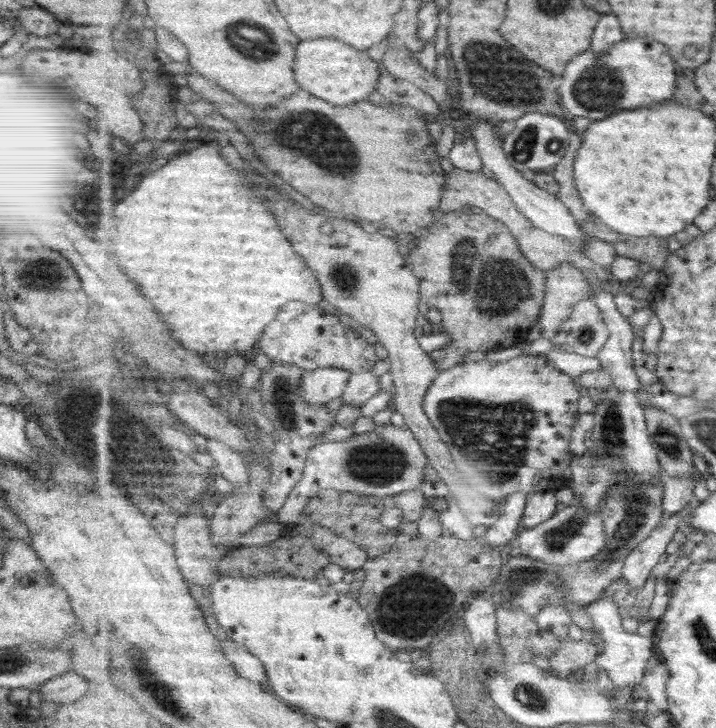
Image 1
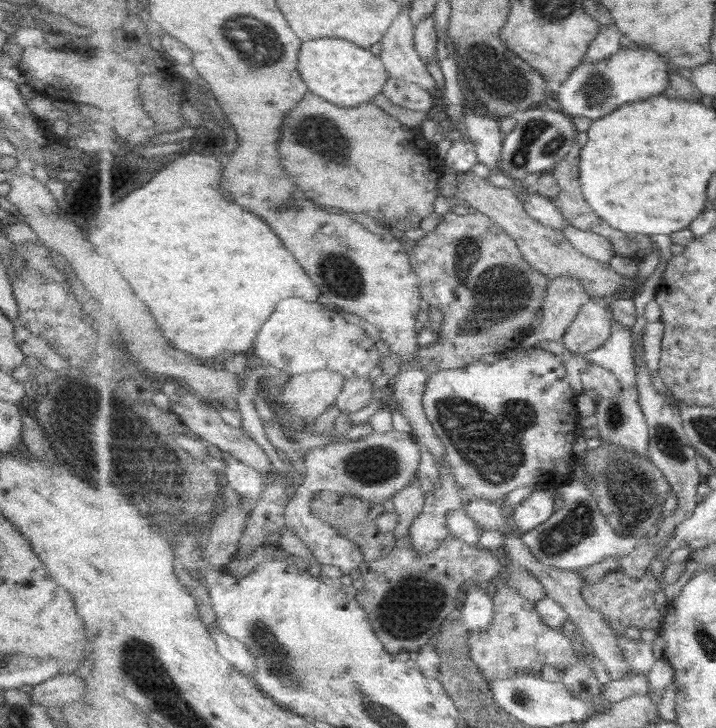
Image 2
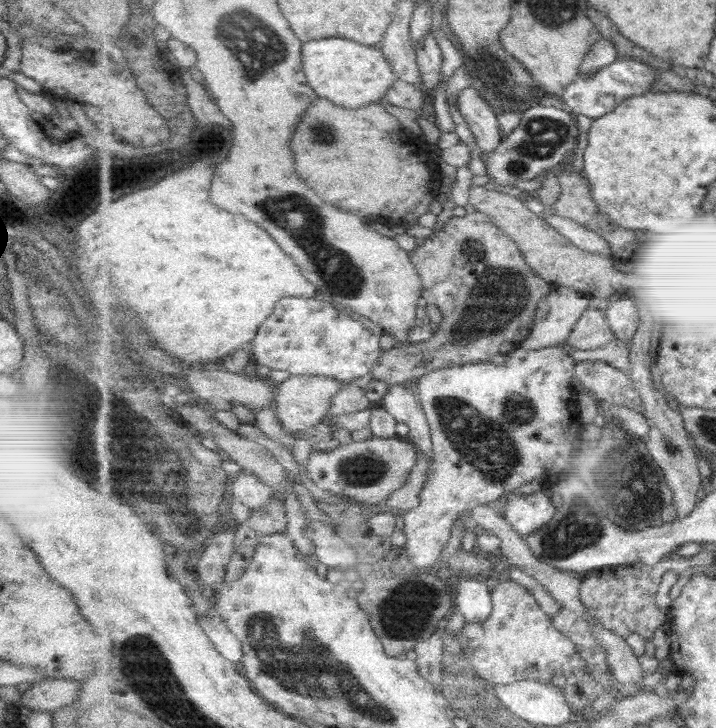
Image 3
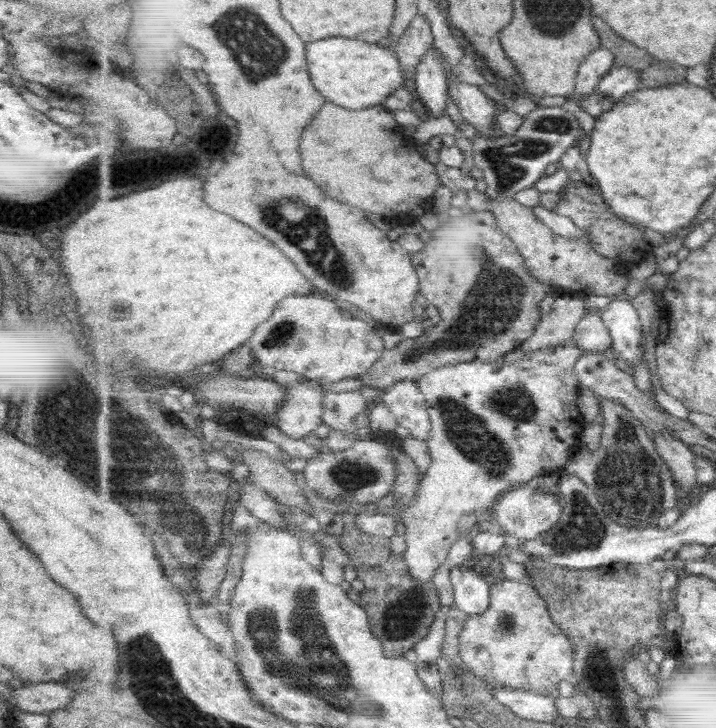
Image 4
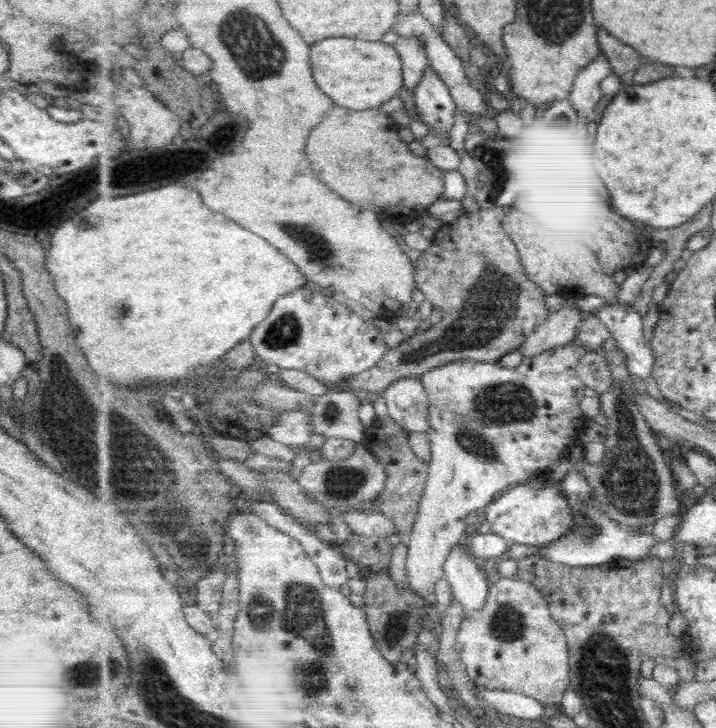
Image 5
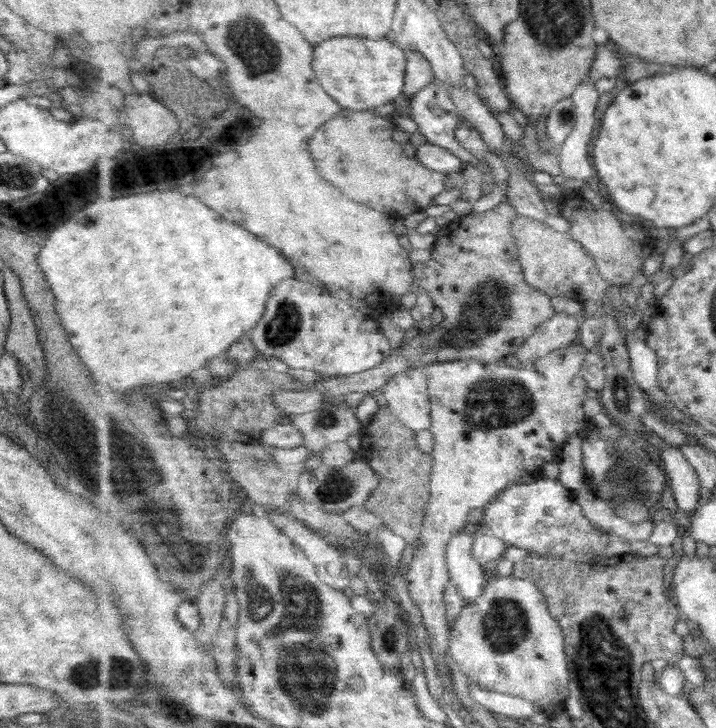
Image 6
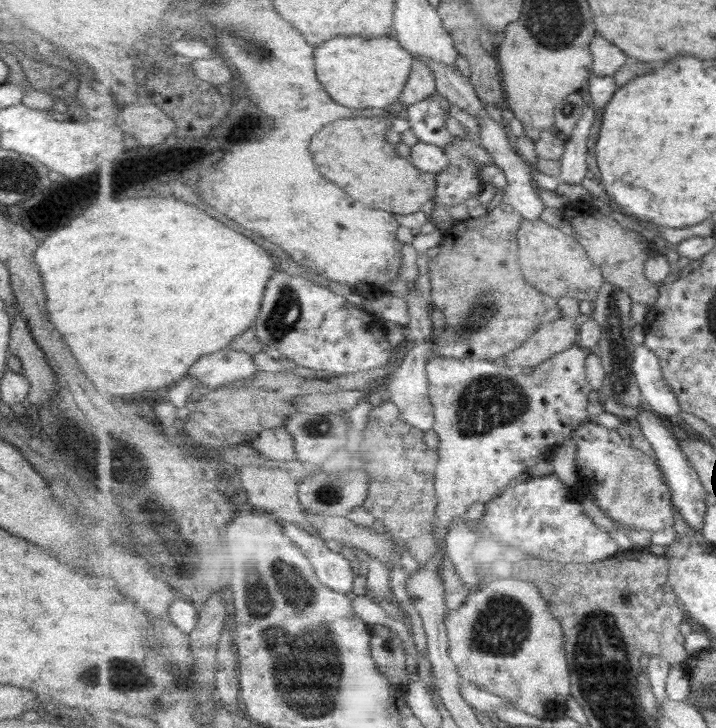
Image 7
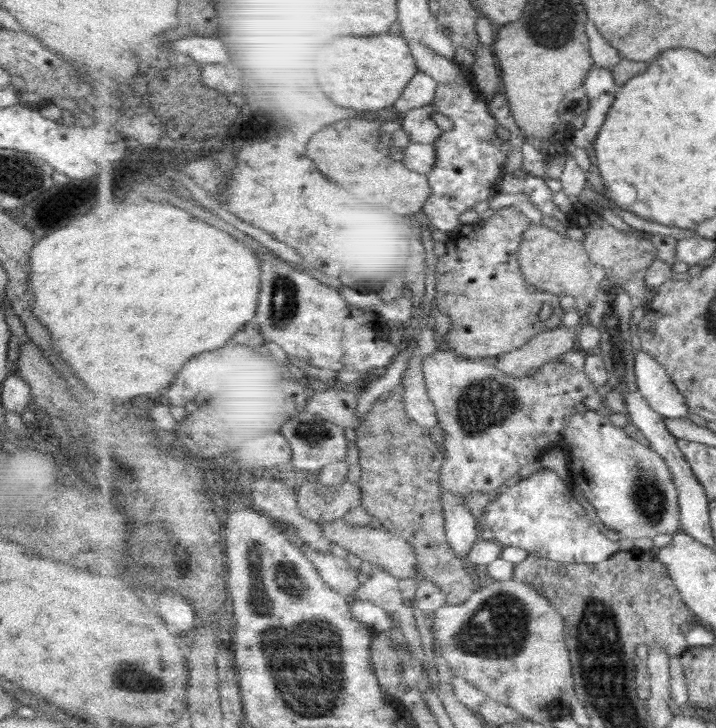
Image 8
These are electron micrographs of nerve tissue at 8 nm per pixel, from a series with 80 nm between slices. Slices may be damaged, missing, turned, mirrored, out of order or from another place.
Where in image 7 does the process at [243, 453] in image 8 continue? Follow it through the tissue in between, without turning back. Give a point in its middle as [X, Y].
[277, 444]

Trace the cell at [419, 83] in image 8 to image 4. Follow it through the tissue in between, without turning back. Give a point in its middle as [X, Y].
[416, 42]

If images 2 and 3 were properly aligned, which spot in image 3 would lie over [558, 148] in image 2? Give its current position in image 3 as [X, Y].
[558, 148]

